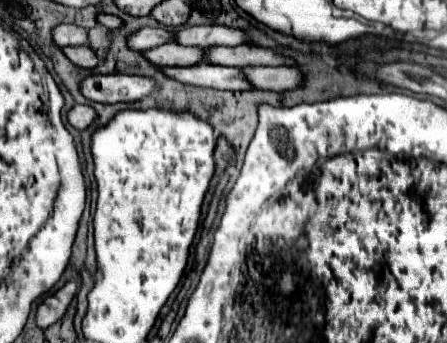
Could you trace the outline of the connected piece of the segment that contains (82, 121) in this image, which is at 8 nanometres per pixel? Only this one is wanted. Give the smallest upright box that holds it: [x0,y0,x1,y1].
[68,105,96,129]

